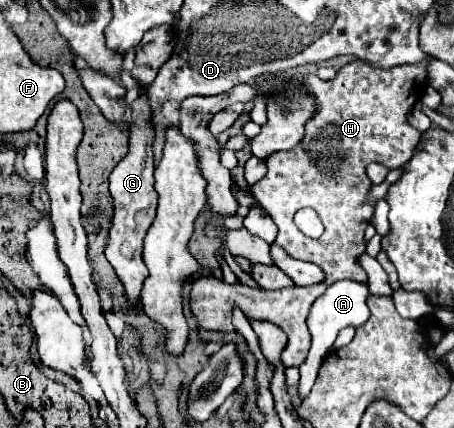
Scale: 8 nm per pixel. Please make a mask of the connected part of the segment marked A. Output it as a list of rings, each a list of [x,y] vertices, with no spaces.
[[[343,279],[343,281],[335,281],[331,283],[325,293],[321,297],[317,297],[317,301],[313,303],[311,307],[311,313],[309,313],[309,319],[307,319],[307,325],[309,325],[309,331],[313,335],[313,345],[311,345],[311,351],[309,351],[309,357],[307,361],[299,367],[301,369],[301,379],[299,379],[299,395],[307,395],[307,391],[313,387],[315,379],[317,379],[317,373],[319,373],[319,367],[321,367],[321,361],[325,357],[325,351],[335,343],[335,337],[337,333],[347,327],[347,325],[353,325],[353,327],[359,327],[361,323],[367,321],[367,295],[369,295],[369,285],[367,283],[359,283],[359,281],[351,281],[351,279]]]

